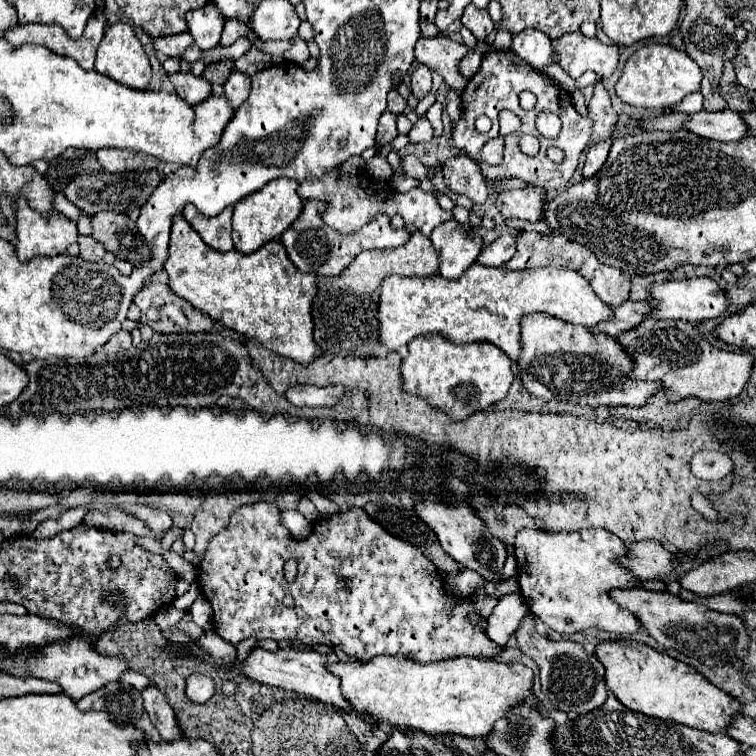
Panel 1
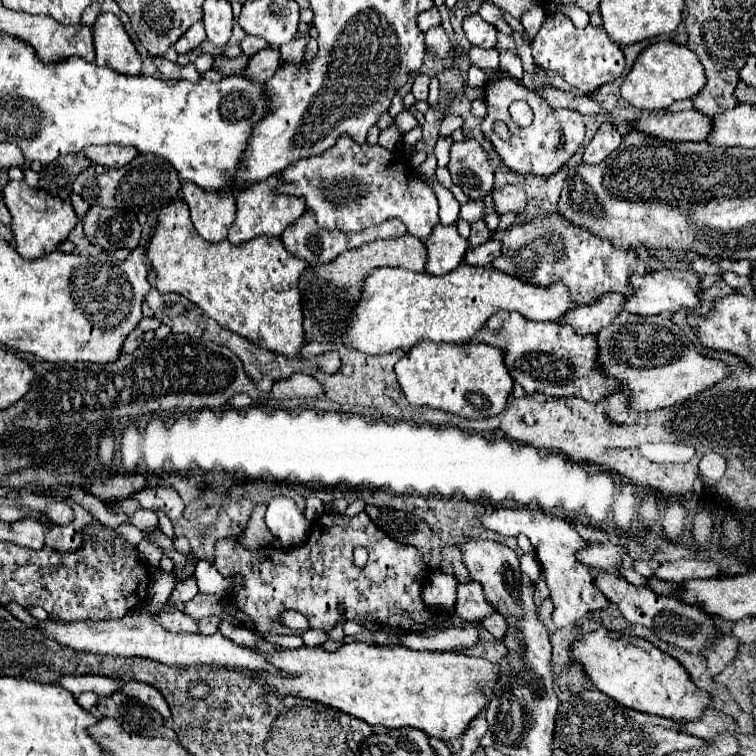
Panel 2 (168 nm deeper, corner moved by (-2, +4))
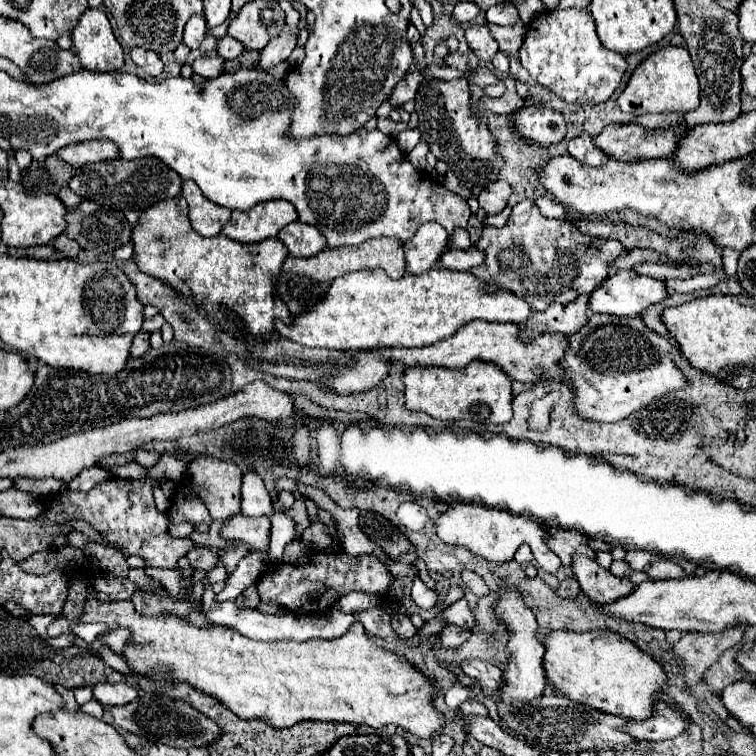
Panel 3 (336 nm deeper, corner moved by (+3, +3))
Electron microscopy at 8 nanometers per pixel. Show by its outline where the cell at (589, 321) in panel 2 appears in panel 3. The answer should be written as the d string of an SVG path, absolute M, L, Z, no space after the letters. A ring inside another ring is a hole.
M581 295L569 305L549 305L547 311L531 313L529 319L519 325L525 337L537 337L541 333L561 333L573 335L587 323L587 309L589 309L589 295Z

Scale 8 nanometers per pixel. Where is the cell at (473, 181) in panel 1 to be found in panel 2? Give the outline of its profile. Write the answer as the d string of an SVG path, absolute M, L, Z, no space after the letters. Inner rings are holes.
M472 138L452 144L448 170L454 184L458 184L470 200L482 200L492 190L494 172L488 156Z

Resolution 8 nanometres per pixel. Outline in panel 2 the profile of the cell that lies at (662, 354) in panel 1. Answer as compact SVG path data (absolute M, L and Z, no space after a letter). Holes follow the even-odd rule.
M620 312L616 320L600 330L598 334L598 362L616 380L622 380L624 388L630 390L630 406L634 410L650 412L650 410L660 410L660 408L670 408L718 382L722 378L728 378L730 368L722 360L706 358L698 354L696 346L686 340L686 334L680 332L680 328L672 322L672 314L658 314L658 316L640 316L640 314L630 314L630 312Z

